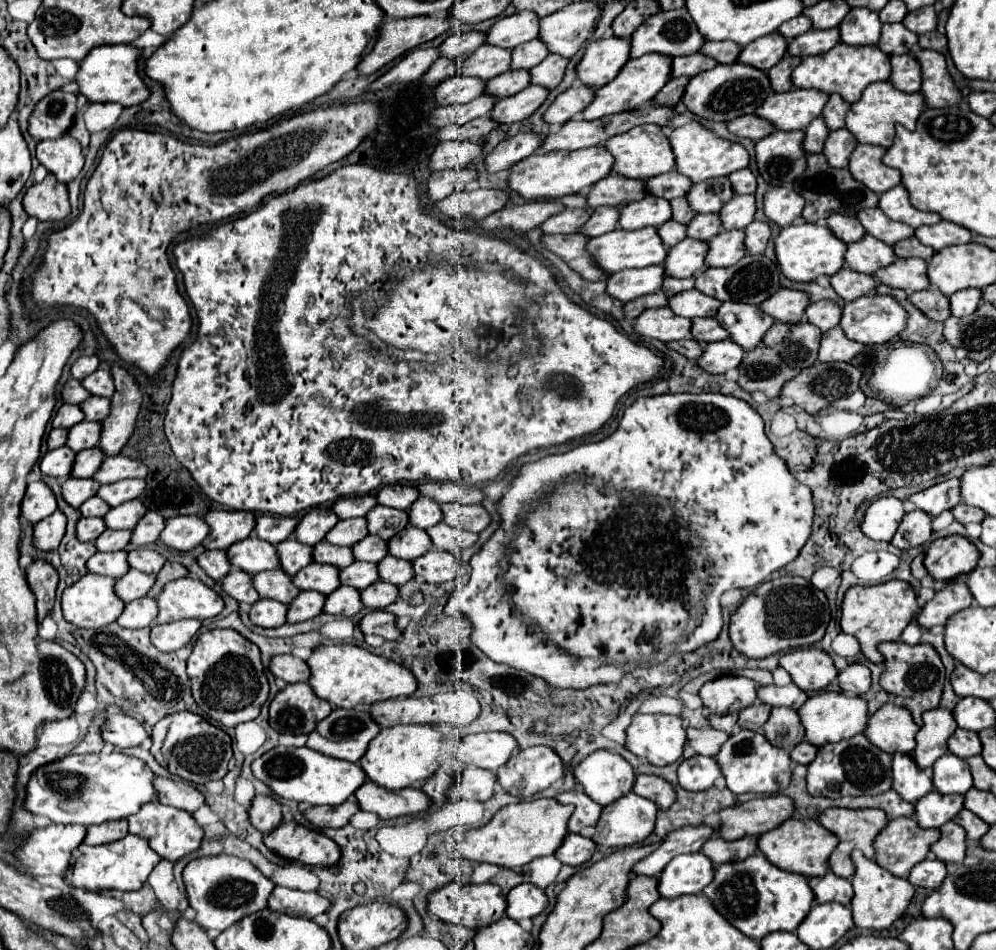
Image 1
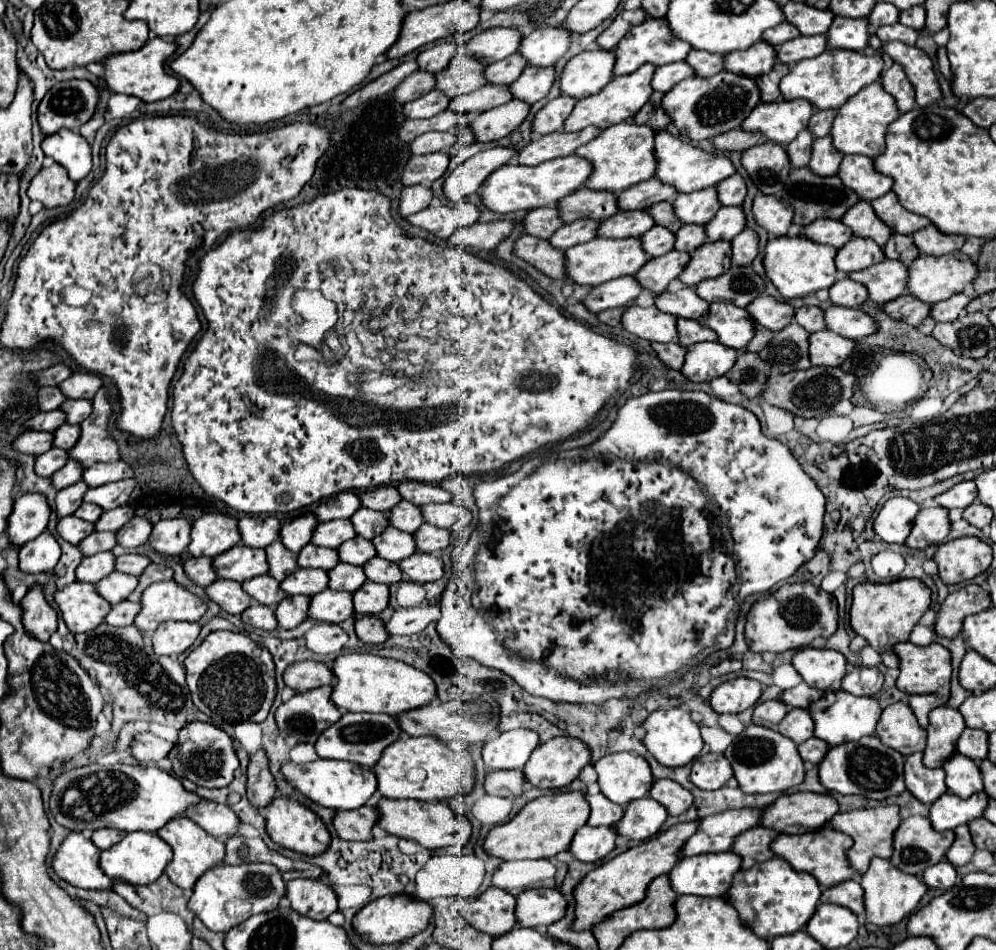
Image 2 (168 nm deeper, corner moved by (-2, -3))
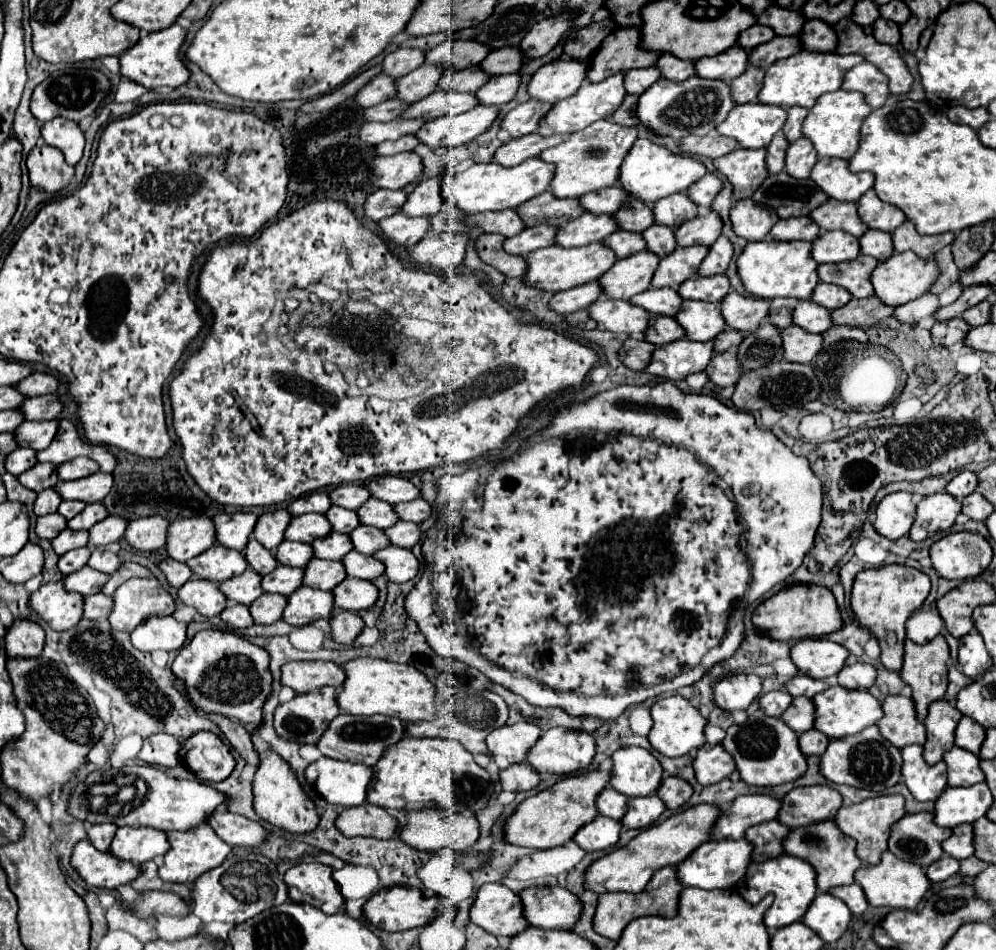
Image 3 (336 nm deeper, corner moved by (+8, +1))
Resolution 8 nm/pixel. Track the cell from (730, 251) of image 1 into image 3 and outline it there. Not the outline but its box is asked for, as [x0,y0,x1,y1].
[653,245,709,289]

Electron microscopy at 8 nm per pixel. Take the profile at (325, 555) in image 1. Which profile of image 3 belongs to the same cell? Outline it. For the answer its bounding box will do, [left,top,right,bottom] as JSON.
[275,541,313,567]

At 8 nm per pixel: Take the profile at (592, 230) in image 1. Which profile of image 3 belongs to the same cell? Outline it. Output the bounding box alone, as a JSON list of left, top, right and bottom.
[505,225,559,255]

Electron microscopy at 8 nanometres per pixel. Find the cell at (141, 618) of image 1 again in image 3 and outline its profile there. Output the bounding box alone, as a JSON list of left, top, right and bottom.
[83,593,113,619]

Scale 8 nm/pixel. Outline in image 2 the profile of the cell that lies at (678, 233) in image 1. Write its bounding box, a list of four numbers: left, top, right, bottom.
[641,225,675,257]

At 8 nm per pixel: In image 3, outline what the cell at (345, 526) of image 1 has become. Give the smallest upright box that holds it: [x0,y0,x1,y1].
[285,513,333,543]

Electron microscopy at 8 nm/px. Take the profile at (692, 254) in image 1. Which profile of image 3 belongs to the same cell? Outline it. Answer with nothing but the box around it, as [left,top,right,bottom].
[601,251,661,299]

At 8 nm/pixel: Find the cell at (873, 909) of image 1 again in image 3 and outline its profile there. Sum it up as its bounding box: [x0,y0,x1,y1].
[855,851,929,909]

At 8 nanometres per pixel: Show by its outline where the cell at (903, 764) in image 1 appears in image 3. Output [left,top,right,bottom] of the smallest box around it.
[901,745,947,801]

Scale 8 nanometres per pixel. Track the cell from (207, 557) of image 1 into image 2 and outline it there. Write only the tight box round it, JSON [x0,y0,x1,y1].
[183,557,217,587]

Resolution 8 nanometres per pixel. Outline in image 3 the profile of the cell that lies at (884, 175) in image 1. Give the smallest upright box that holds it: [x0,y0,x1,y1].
[811,157,875,201]

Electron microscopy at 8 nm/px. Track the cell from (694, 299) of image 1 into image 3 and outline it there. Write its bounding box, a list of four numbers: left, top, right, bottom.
[629,287,683,317]

